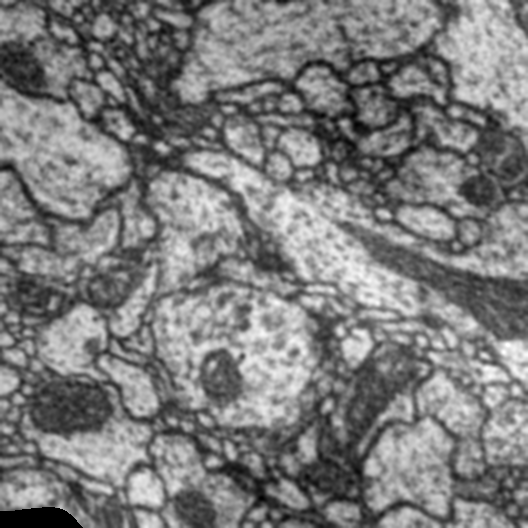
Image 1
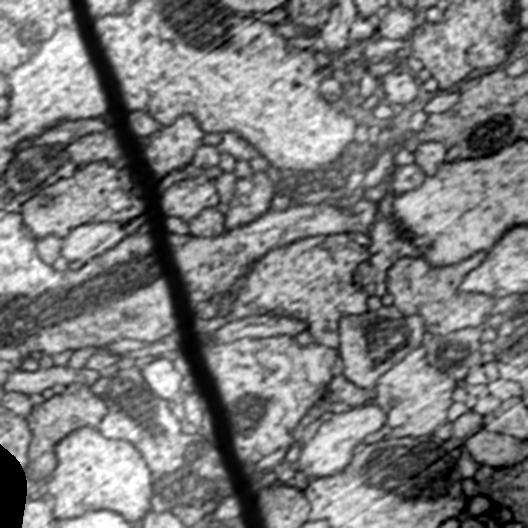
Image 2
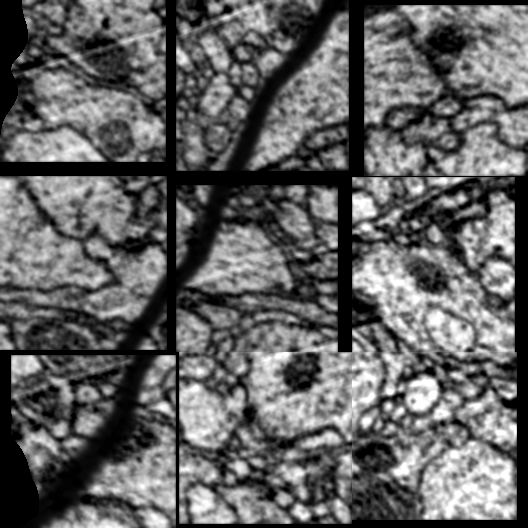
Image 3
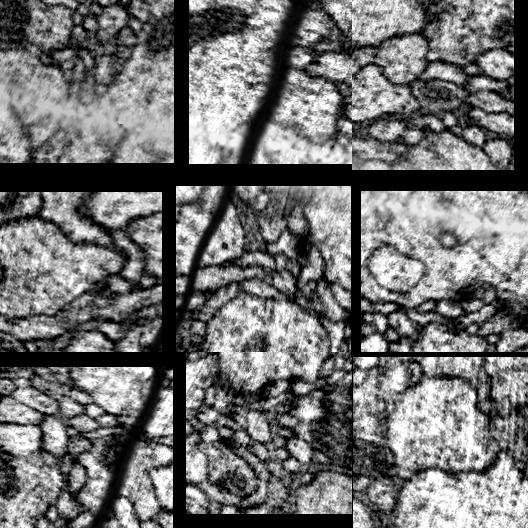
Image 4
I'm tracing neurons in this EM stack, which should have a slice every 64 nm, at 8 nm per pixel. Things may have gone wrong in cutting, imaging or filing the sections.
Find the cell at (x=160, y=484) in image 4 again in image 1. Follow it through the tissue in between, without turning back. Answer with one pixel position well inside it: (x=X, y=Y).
(x=145, y=490)

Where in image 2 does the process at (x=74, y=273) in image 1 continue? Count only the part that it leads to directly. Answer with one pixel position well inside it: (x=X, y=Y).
(x=416, y=290)

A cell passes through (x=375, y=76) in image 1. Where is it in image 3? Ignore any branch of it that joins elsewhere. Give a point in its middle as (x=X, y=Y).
(x=399, y=120)

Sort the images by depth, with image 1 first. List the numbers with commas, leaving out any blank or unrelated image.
1, 2, 3, 4

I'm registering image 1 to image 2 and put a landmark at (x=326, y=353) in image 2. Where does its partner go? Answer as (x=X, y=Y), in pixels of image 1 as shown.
(x=164, y=306)

